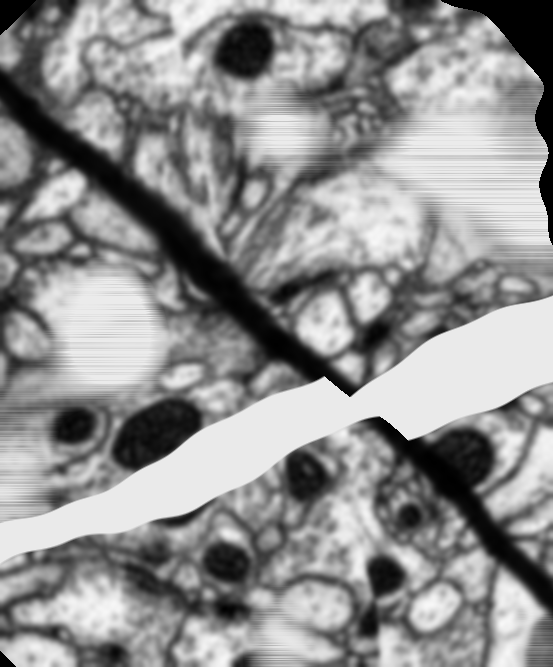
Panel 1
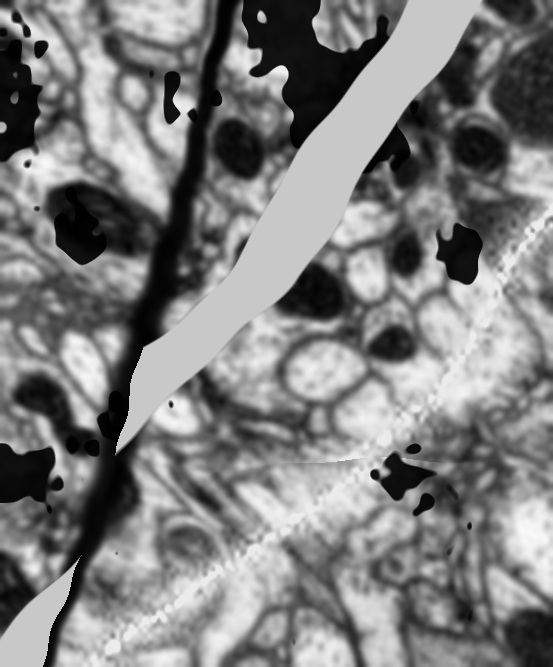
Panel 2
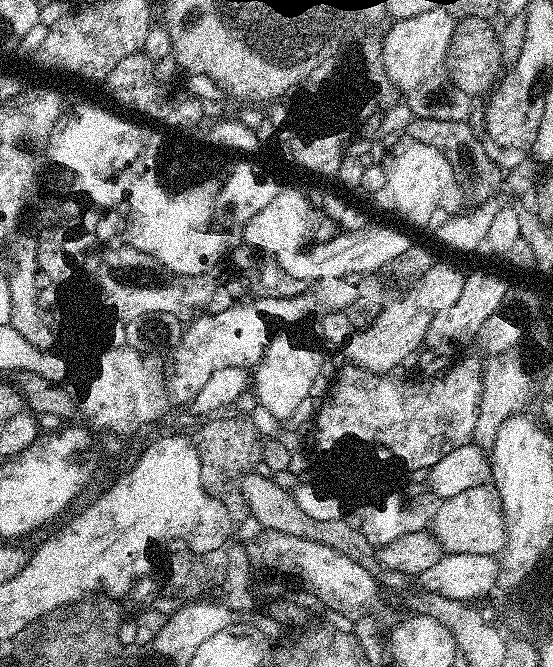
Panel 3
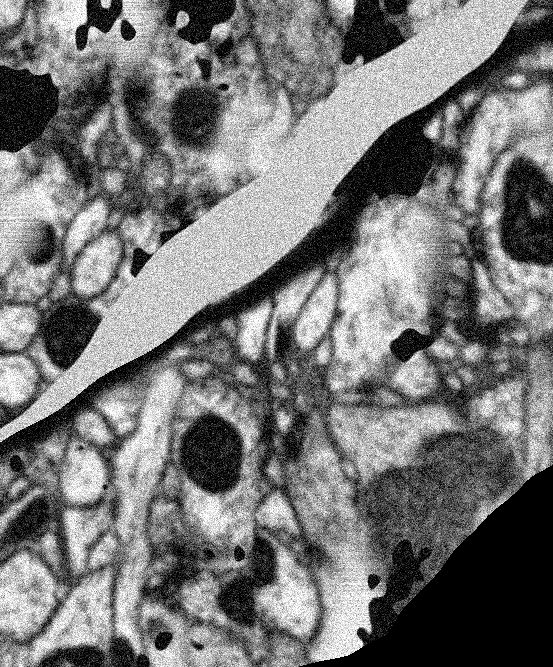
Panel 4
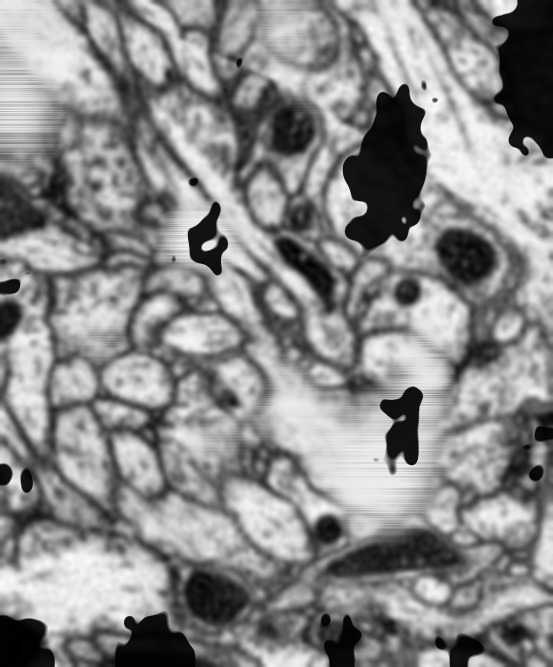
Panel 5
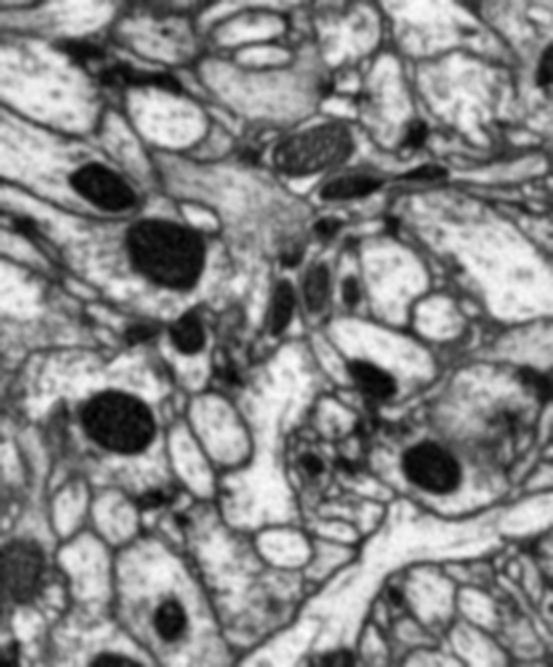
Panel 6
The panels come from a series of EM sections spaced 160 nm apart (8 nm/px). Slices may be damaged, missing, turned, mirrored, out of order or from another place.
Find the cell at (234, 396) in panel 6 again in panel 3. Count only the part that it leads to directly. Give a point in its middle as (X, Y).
(423, 418)

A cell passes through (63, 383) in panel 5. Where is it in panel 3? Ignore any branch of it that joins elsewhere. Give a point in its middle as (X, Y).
(414, 552)

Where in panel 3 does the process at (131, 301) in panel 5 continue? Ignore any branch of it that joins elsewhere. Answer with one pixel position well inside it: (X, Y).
(307, 565)

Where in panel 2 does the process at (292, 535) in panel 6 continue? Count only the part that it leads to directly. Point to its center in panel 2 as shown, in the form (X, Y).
(346, 223)

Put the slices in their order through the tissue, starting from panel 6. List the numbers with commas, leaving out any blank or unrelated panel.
6, 1, 4, 2, 3, 5

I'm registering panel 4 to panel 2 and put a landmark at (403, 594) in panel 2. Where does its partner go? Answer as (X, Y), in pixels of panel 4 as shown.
(238, 21)

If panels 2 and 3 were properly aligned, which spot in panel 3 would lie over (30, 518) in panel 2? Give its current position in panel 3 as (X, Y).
(89, 150)

